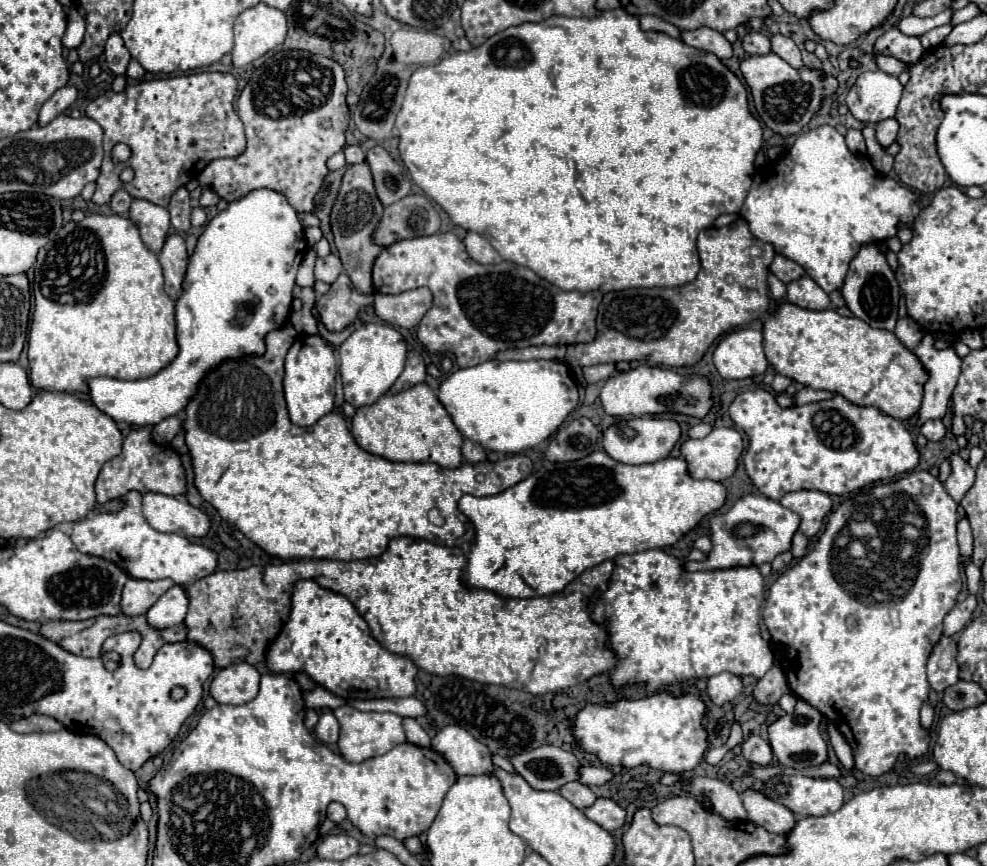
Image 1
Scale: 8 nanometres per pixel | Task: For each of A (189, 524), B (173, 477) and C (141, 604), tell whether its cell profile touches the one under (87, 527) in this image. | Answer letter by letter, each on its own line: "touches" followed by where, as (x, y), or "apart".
A: touches (163, 531)
B: touches (131, 491)
C: touches (152, 579)

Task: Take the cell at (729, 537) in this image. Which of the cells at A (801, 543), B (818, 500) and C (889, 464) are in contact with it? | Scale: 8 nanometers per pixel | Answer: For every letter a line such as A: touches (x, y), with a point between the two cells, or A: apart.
A: touches (792, 540)
B: touches (792, 511)
C: touches (768, 497)

